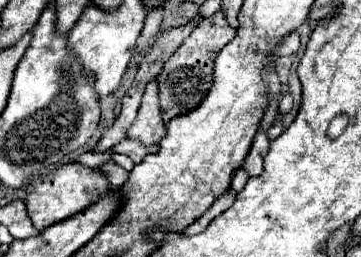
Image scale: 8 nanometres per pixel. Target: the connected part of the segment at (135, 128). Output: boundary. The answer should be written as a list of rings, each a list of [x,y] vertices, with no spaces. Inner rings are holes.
[[[148,83],[142,105],[138,109],[138,117],[130,125],[126,139],[140,141],[144,145],[156,145],[164,137],[164,121],[160,117],[160,105],[158,105],[158,87],[156,83]]]

